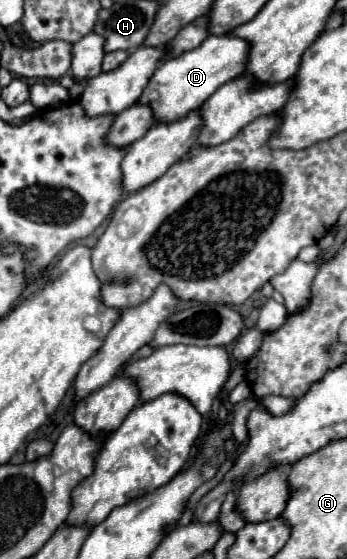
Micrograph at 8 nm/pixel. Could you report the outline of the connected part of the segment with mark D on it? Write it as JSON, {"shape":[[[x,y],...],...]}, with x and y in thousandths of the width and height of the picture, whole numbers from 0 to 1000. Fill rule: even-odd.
{"shape":[[[599,64],[599,72],[588,72],[588,79],[576,79],[571,86],[530,93],[501,107],[467,111],[438,132],[409,172],[398,175],[398,186],[415,186],[438,197],[444,218],[467,218],[467,222],[519,218],[548,200],[571,197],[588,186],[588,179],[611,172],[611,165],[622,165],[640,150],[680,140],[703,125],[709,93],[715,93],[715,79],[692,68]]]}

